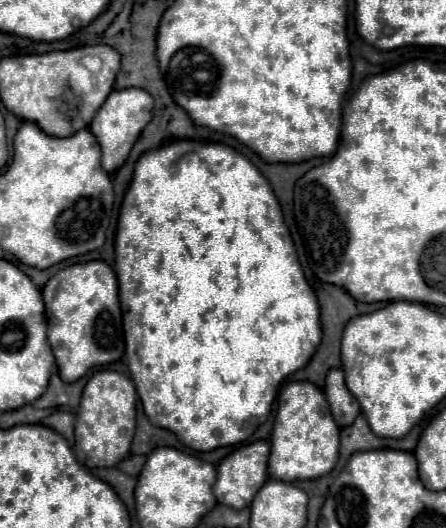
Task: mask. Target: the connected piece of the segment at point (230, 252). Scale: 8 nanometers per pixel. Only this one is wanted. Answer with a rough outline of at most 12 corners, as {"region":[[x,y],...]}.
{"region":[[148,150],[114,248],[144,412],[210,452],[322,336],[268,180]]}

